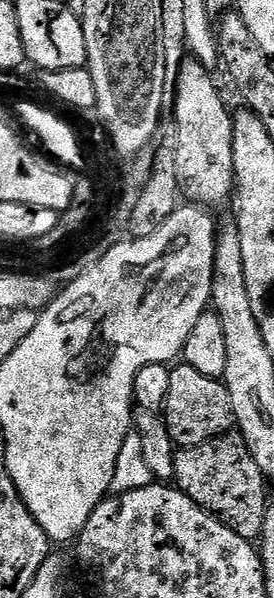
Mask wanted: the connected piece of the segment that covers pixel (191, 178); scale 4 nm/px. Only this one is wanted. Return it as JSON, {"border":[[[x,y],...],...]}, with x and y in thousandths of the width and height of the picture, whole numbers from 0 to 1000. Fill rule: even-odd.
{"border":[[[701,95],[672,97],[668,107],[653,112],[653,125],[631,134],[631,152],[639,145],[639,239],[624,246],[631,256],[631,276],[646,283],[646,309],[653,324],[672,334],[693,336],[712,343],[774,343],[770,339],[814,339],[847,331],[858,318],[858,284],[850,283],[850,189],[839,181],[803,167],[788,144],[777,142],[777,124],[734,102]]]}

